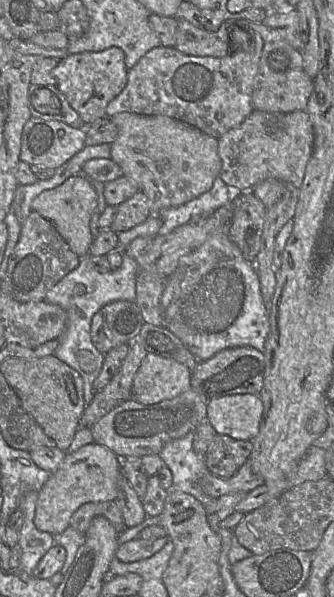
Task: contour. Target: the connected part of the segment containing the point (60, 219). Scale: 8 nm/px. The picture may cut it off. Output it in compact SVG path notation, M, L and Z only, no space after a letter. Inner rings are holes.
M79 175L70 176L61 185L42 191L31 204L33 211L53 223L70 249L79 257L89 254L93 242L90 220L97 207L97 194L91 184Z

